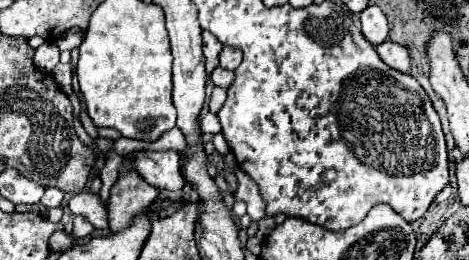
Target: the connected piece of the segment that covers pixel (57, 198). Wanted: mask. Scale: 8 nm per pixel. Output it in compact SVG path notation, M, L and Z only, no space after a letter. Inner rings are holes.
M46 188L46 192L44 192L44 196L42 196L40 202L46 208L56 208L56 206L60 206L62 198L64 198L64 192L62 190L58 190L58 188Z

